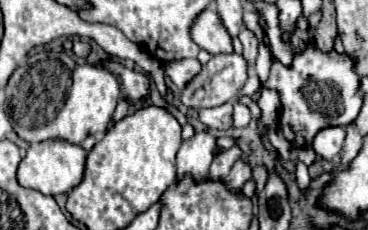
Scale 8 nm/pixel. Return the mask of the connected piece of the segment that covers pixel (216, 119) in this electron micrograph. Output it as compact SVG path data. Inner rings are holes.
M232 101L212 107L212 109L200 109L198 119L212 129L230 129L232 127Z

